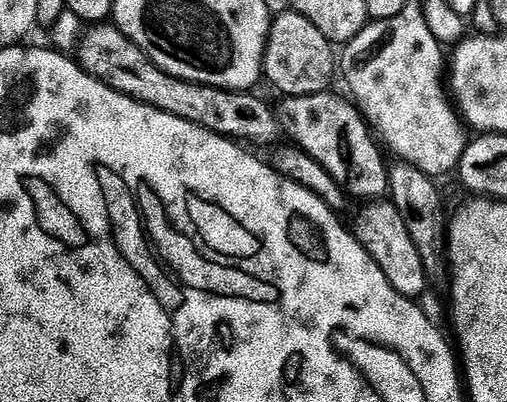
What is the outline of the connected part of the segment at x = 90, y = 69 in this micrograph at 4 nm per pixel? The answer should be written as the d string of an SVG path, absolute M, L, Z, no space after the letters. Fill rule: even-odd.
M105 23L95 26L95 29L83 38L78 49L79 53L78 61L84 72L89 73L91 77L98 78L102 84L109 85L114 91L125 93L126 96L136 101L141 101L143 105L152 105L155 109L161 109L175 117L192 121L198 127L217 133L219 137L235 139L249 146L272 145L280 137L280 121L276 118L275 111L262 98L255 97L255 92L219 89L213 85L198 85L195 81L183 81L180 77L170 75L158 68L124 32L116 28L115 24Z

